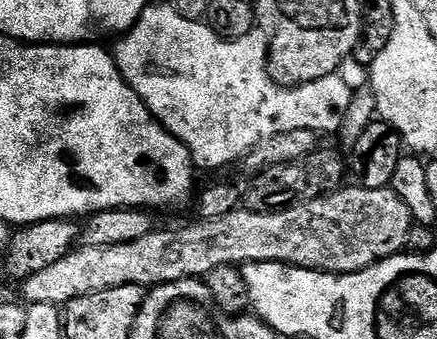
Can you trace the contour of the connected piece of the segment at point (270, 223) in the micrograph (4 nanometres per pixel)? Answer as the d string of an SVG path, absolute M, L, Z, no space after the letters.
M341 187L335 191L329 192L327 195L321 195L316 197L313 201L307 201L306 203L302 203L301 205L292 205L288 209L277 209L275 213L255 213L254 211L250 211L249 209L245 209L243 207L239 209L235 209L233 213L230 215L222 215L222 219L214 219L213 221L202 221L197 220L195 222L196 225L188 225L185 229L168 229L165 233L160 233L161 231L154 231L150 235L146 235L143 239L138 239L135 243L122 243L121 245L115 245L114 247L98 247L97 245L85 244L81 247L76 247L72 250L71 253L68 253L64 258L58 260L58 262L51 264L50 267L44 268L43 271L38 271L38 275L30 275L27 281L23 282L22 289L24 289L24 297L28 300L27 304L29 306L33 305L54 305L57 307L66 307L71 301L74 299L78 299L79 297L85 297L86 295L90 295L91 293L97 293L98 291L106 291L107 289L113 289L114 287L126 287L127 285L142 285L145 287L155 287L158 285L165 285L166 283L174 283L175 281L186 281L189 279L204 279L207 278L207 275L210 271L214 271L214 267L222 267L223 265L234 265L237 267L243 267L249 265L250 263L270 263L271 261L280 261L283 265L297 265L300 269L313 269L314 271L318 271L319 273L357 273L358 271L362 271L366 267L370 267L371 265L376 265L379 261L385 261L388 257L395 257L397 253L405 252L408 249L408 238L411 237L412 231L414 228L414 222L412 220L412 216L410 215L410 207L406 207L406 203L402 203L402 199L398 199L398 195L392 188L387 189L366 189L363 187L355 187L356 189L347 189L347 187Z

